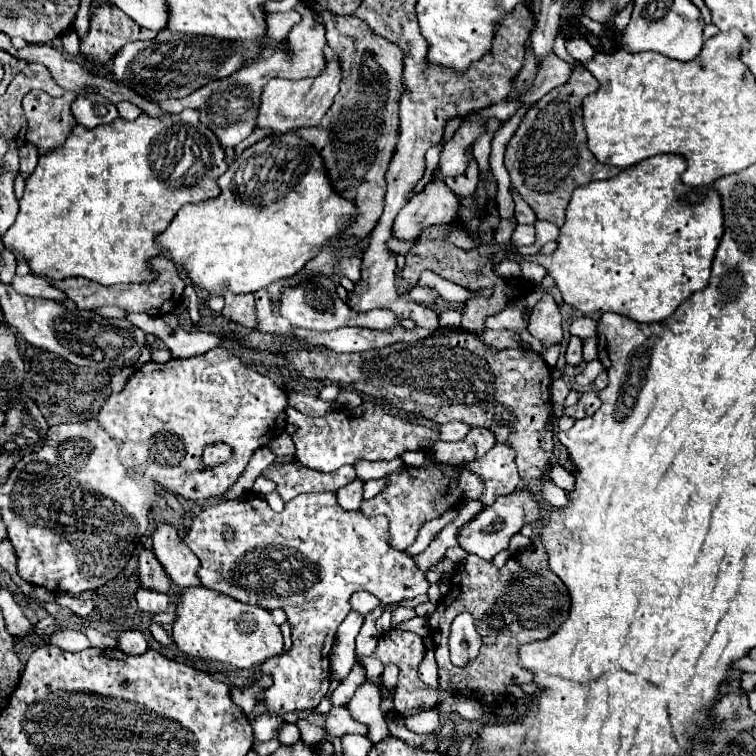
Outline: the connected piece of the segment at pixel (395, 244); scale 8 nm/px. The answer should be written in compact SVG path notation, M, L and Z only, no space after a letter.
M392 239L388 245L390 245L390 249L394 249L394 253L398 253L398 255L406 255L406 253L414 247L414 243L416 243L416 239L410 239L410 241Z

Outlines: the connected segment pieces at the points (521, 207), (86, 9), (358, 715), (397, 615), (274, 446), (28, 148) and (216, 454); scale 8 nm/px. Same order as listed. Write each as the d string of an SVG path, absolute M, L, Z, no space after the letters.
M511 187L512 198L515 203L514 216L521 225L535 224L537 218L529 205Z
M82 1L82 7L74 21L74 29L80 37L84 37L88 33L88 25L90 25L90 5L86 5L86 1Z
M364 657L360 659L360 663L366 667L366 683L362 683L352 701L346 705L348 713L352 719L360 721L360 723L366 723L368 725L368 737L378 743L380 739L384 739L388 735L388 727L386 727L386 719L380 711L380 701L382 701L382 695L380 695L380 687L378 687L378 677L382 675L384 667L380 665L380 661L376 661L376 657Z
M396 607L394 613L392 613L392 623L398 625L398 623L408 621L408 619L412 619L412 617L416 617L414 609L410 609L410 607Z
M284 431L280 433L276 439L272 439L268 445L266 445L276 457L286 457L286 455L294 455L294 445L292 445L292 437Z
M26 143L20 149L20 173L22 173L22 177L30 177L32 169L36 167L36 163L38 163L38 153L36 153L34 145Z
M212 443L204 449L204 455L202 455L202 463L204 467L218 467L222 463L226 463L228 459L232 457L232 447L226 445L226 443Z

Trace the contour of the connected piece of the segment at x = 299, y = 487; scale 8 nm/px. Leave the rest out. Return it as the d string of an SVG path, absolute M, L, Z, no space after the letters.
M296 459L276 461L262 471L262 477L276 483L276 491L284 501L306 491L338 491L356 479L354 465L344 465L332 473L320 473L300 465Z

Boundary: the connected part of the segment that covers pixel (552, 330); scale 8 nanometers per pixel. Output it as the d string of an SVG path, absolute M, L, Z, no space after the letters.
M545 295L532 309L528 333L542 343L544 349L562 341L562 316L551 295Z

